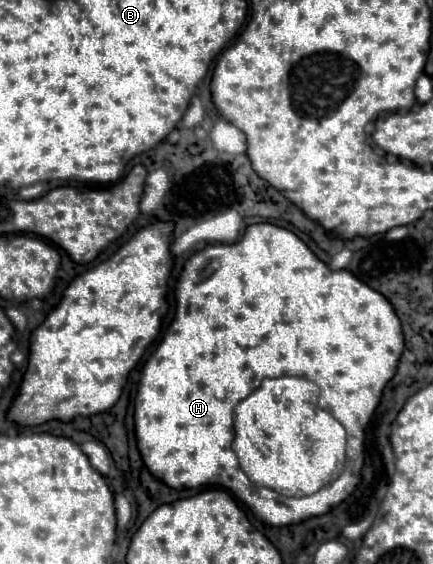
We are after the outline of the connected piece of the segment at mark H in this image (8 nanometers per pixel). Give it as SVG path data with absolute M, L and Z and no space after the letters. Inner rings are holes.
M251 224L247 226L243 238L235 244L207 244L203 250L195 252L183 266L179 280L175 284L175 320L173 324L165 330L155 354L149 358L149 362L143 368L143 376L139 380L139 388L137 388L137 398L135 398L135 434L137 434L137 448L139 454L145 462L145 466L149 468L149 472L159 478L161 482L165 482L171 488L177 486L205 486L205 484L213 484L213 486L221 486L227 488L227 480L229 480L229 492L235 494L243 504L247 504L259 520L271 524L271 526L287 526L287 524L297 524L301 520L307 520L311 516L321 516L325 512L329 512L333 506L337 506L339 502L343 502L359 484L361 480L361 468L363 468L363 440L365 440L365 426L371 420L371 414L375 412L375 406L379 404L379 394L383 392L383 386L391 380L391 374L395 374L395 366L399 362L399 354L403 352L403 334L401 334L401 326L399 326L399 318L397 314L391 310L391 304L387 302L387 298L383 298L379 292L371 290L365 282L359 282L359 278L355 278L351 272L347 270L327 270L327 266L317 260L317 256L291 232L285 228L279 228L275 224ZM279 376L305 376L307 380L315 382L321 390L321 406L325 410L329 410L347 430L347 468L335 482L327 484L325 488L321 488L319 492L311 494L311 496L303 496L303 498L283 498L279 494L275 494L273 490L267 490L267 494L255 494L257 486L253 486L245 476L243 470L237 464L237 456L231 450L233 444L233 408L247 398L247 394L251 394L251 390L259 388L259 382L263 378L279 378Z

